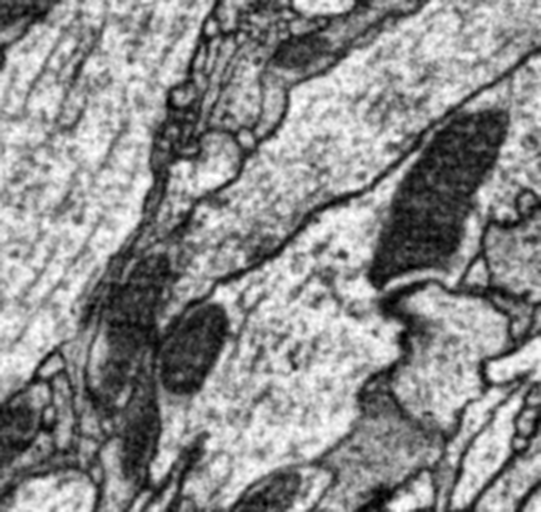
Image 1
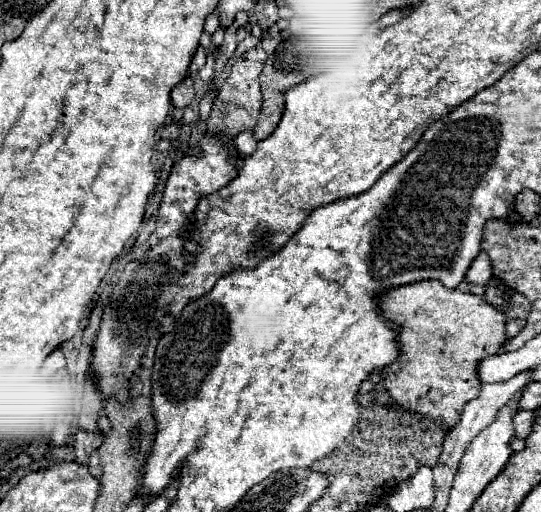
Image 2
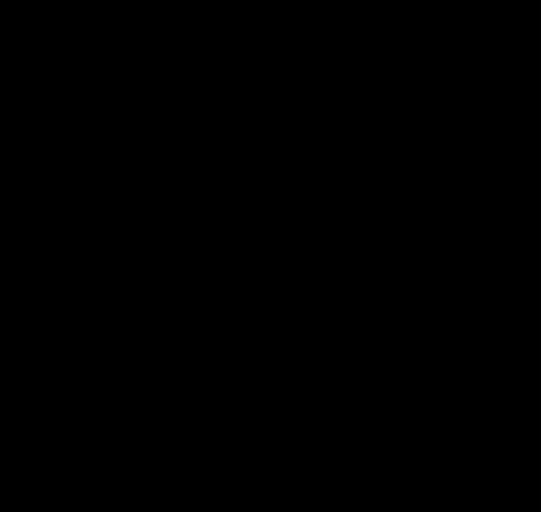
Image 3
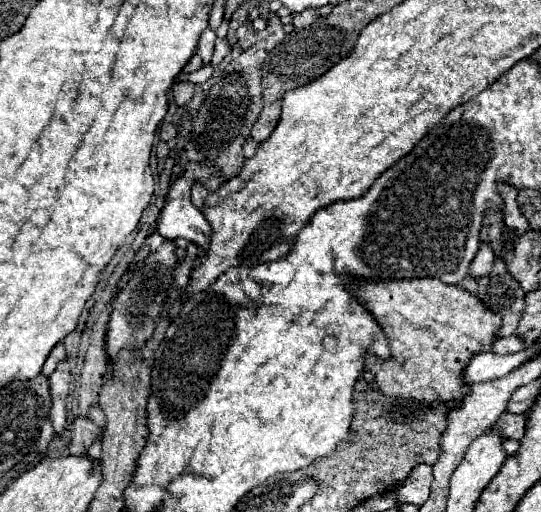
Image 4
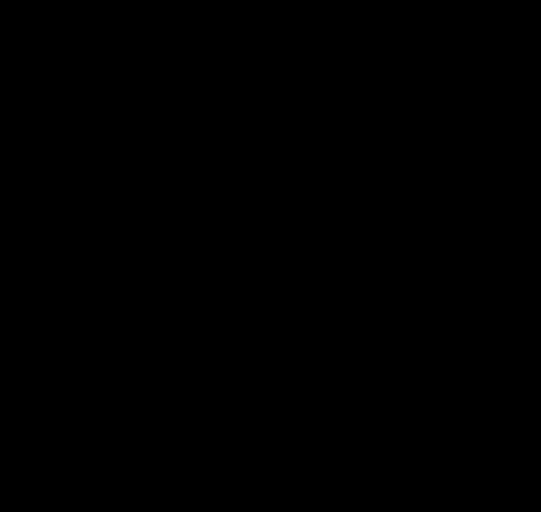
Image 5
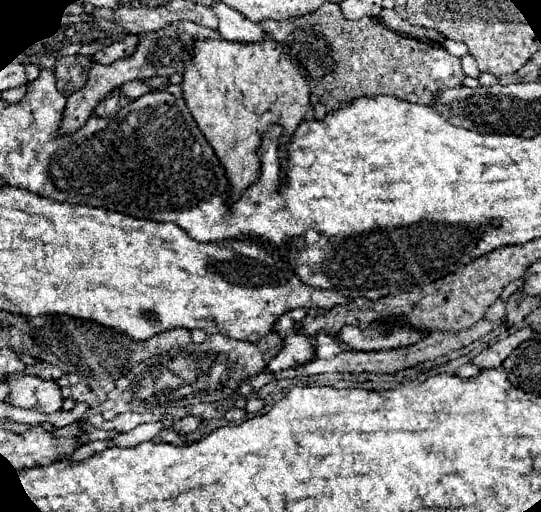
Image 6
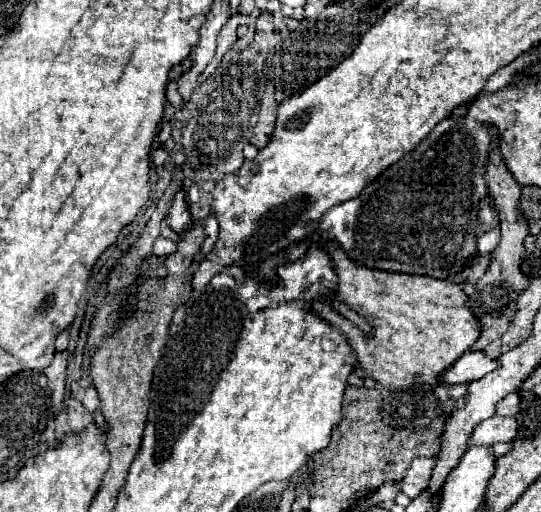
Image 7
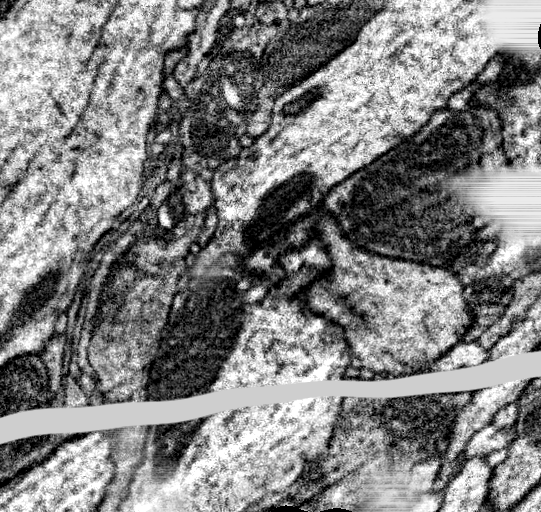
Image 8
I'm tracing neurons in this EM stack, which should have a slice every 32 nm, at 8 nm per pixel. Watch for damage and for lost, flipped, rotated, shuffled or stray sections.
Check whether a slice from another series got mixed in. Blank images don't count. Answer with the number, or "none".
none

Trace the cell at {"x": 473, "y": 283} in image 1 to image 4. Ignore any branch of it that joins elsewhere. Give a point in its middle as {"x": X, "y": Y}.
{"x": 485, "y": 257}

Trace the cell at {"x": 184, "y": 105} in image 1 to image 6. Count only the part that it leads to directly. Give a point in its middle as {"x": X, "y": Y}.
{"x": 186, "y": 425}

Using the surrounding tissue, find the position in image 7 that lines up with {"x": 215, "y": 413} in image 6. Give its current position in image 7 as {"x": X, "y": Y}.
{"x": 178, "y": 117}

